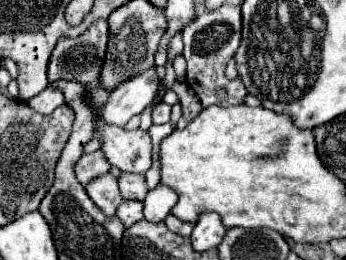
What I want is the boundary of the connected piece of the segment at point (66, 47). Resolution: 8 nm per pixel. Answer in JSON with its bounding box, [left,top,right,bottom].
[48,19,108,85]

